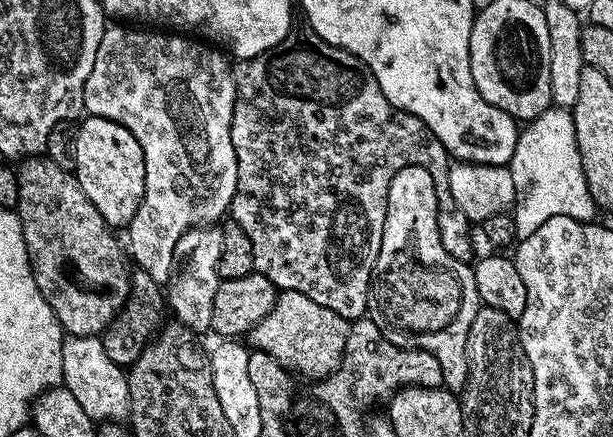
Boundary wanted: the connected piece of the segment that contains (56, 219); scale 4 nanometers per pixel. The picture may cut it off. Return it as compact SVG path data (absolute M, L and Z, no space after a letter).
M31 157L17 168L17 172L16 214L24 233L24 245L30 258L30 272L34 274L44 301L48 301L52 313L56 313L58 324L67 336L101 336L130 296L132 267L123 244L122 247L118 244L118 239L114 236L117 234L110 224L104 221L104 217L100 217L96 207L82 192L77 178L69 170L57 167L52 160L45 157Z

